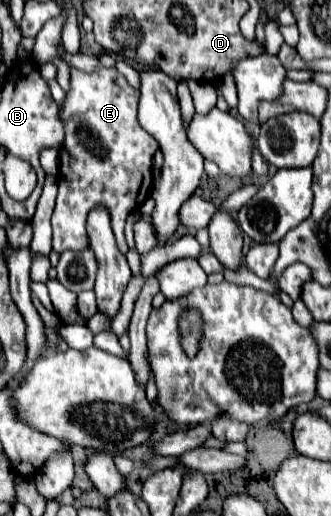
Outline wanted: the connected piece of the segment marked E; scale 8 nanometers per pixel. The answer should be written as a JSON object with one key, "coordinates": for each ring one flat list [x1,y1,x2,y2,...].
{"coordinates":[[101,67,93,75,79,69,71,69,71,91,67,93,67,103,61,109,61,121,65,127,63,151,67,151,69,163,65,165,65,159,61,159,59,163,59,195,57,195,57,205,51,219,53,249,57,253,63,253,67,249,81,251,89,247,87,231,85,231,85,217,95,205,105,205,109,209,117,245,121,253,127,253,129,247,127,247,125,231,123,231,125,221,149,197,149,187,153,181,151,161,153,161,155,151,159,149,159,143,137,121,137,103,139,103,139,91,133,89,117,69]]}

